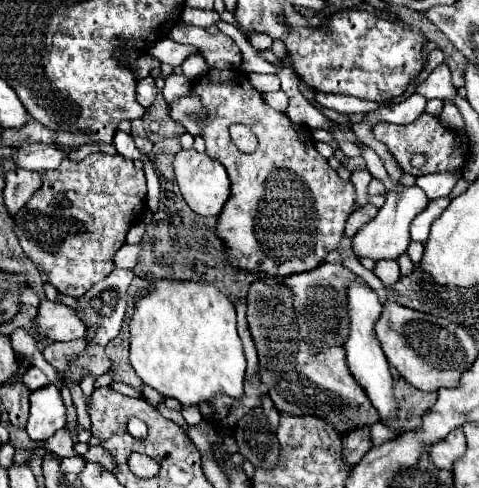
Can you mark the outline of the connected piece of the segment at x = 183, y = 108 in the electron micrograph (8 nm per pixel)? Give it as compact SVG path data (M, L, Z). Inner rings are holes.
M188 92L184 98L176 100L170 106L170 116L176 122L180 122L186 128L186 132L190 132L192 136L200 134L200 126L196 122L196 116L202 116L202 114L204 114L202 104L200 104L200 100L192 92Z

